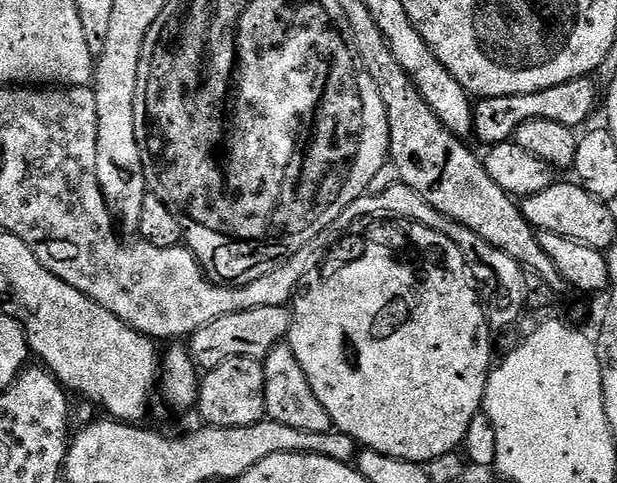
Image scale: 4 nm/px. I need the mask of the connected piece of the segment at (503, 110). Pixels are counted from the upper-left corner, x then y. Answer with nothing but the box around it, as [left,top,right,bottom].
[473,77,601,149]

